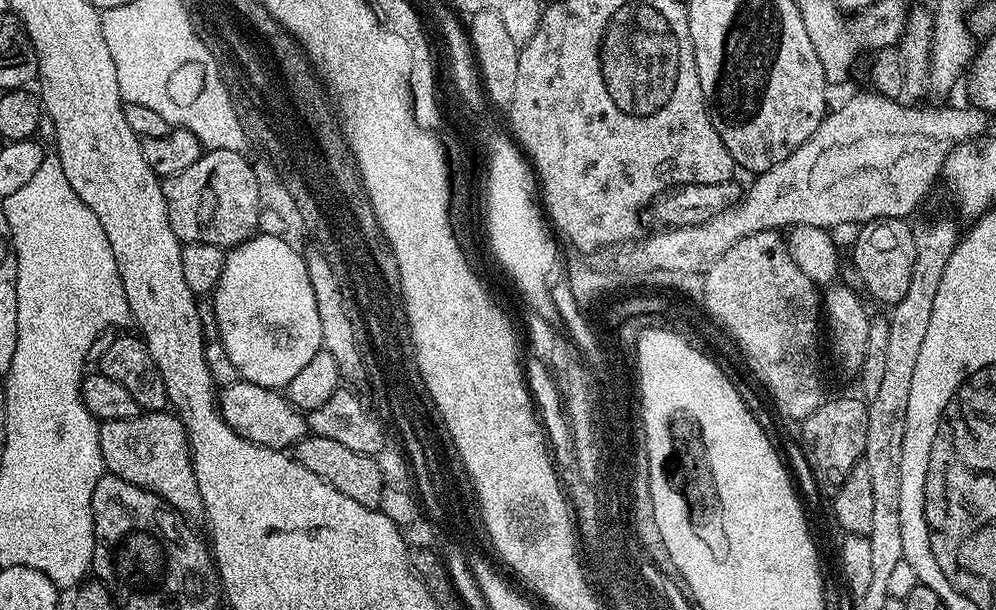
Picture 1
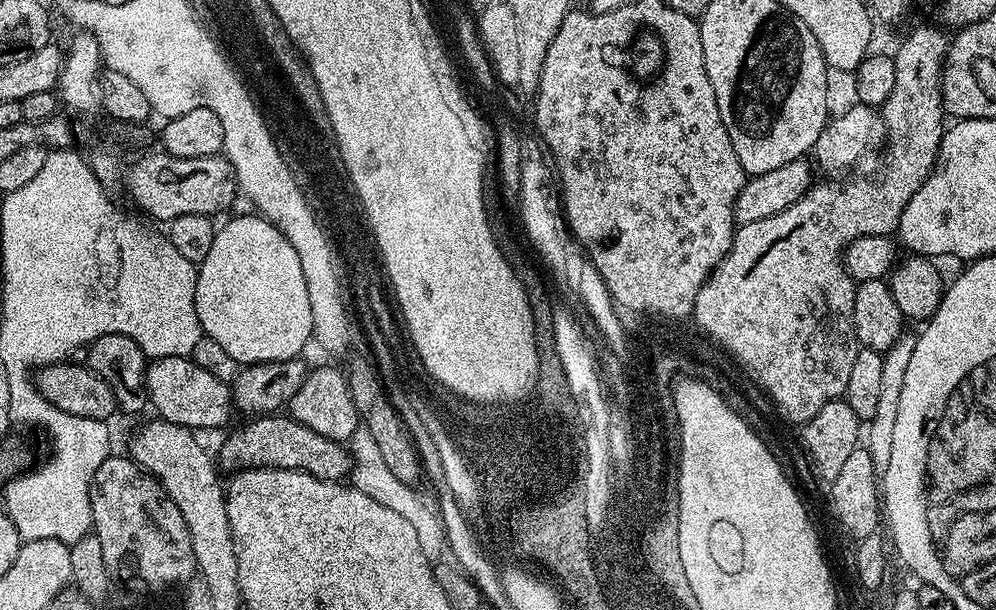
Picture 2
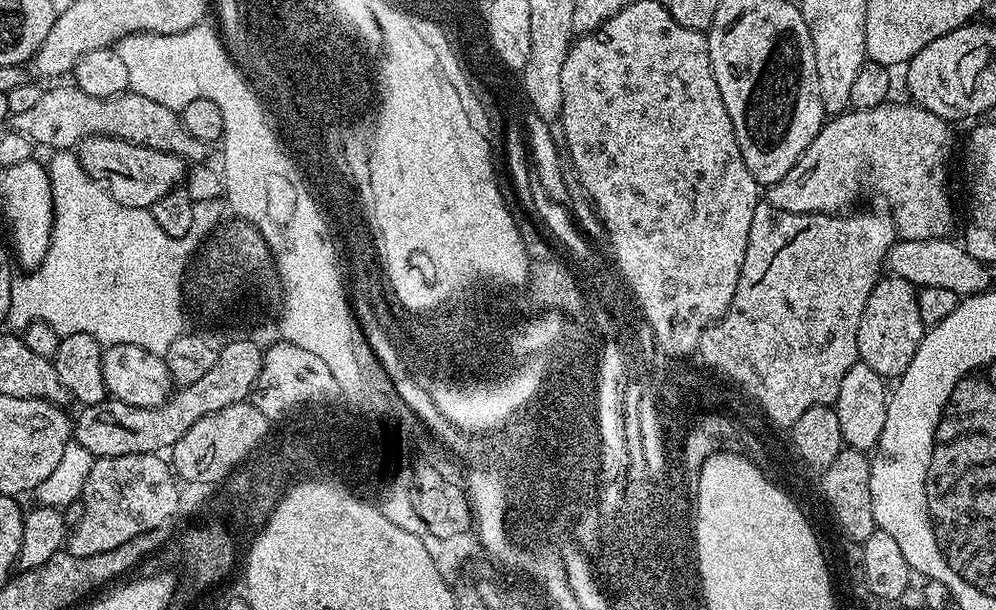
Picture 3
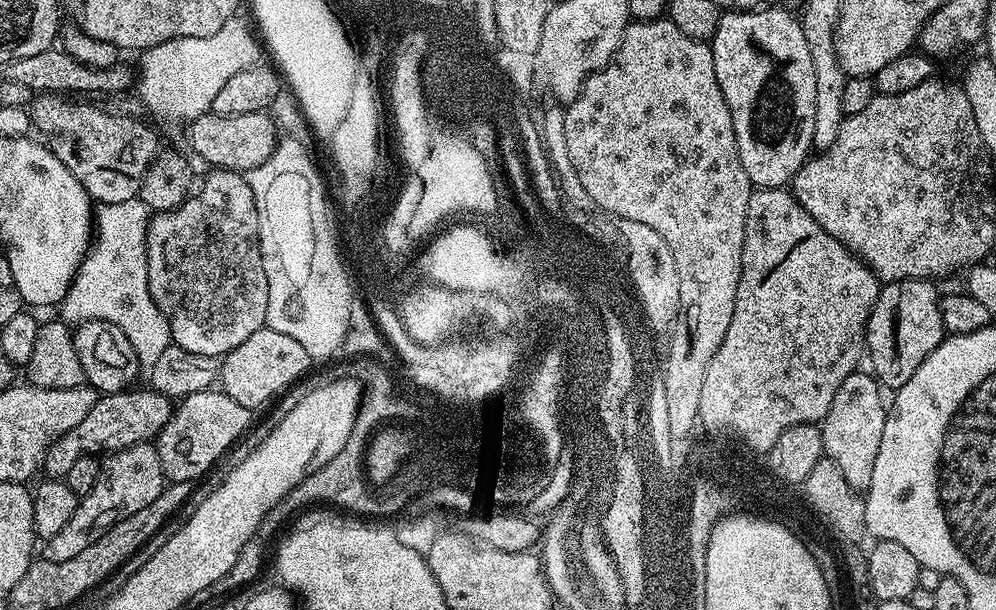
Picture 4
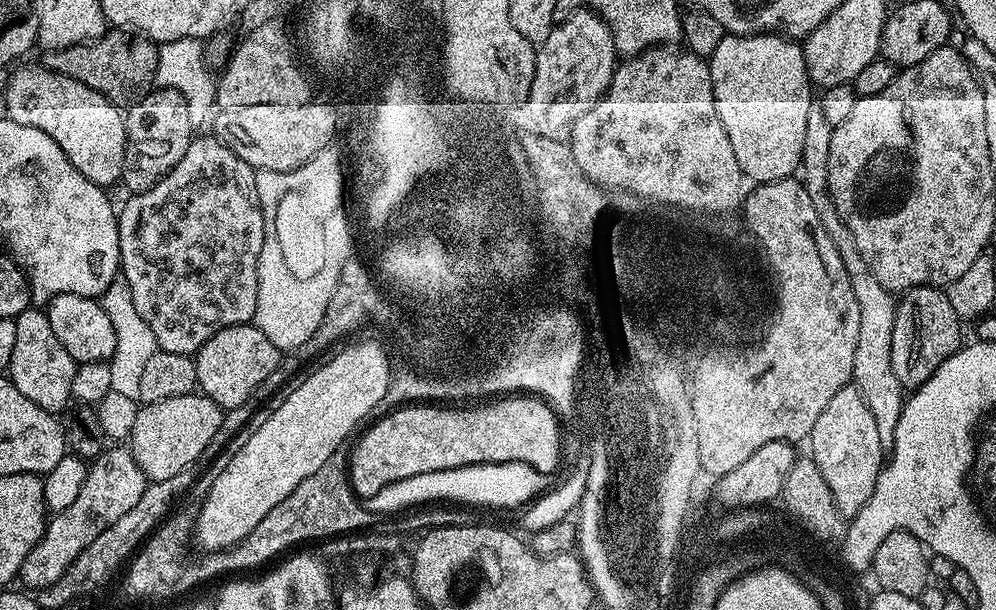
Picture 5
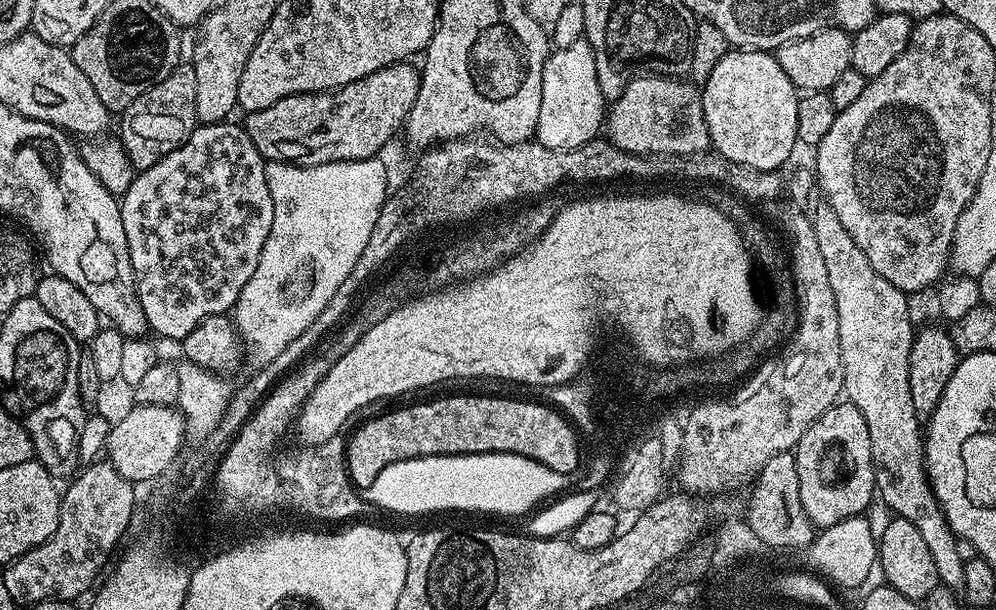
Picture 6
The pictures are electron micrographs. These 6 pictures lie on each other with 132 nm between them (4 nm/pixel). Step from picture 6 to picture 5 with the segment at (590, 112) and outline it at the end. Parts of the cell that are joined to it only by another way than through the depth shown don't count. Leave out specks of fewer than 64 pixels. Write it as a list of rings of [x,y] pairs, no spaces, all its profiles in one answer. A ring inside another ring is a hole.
[[[581,10],[569,20],[559,21],[536,48],[534,82],[527,107],[517,112],[515,123],[520,123],[527,134],[571,141],[578,118],[604,97],[617,67],[618,53],[610,26],[595,12]]]

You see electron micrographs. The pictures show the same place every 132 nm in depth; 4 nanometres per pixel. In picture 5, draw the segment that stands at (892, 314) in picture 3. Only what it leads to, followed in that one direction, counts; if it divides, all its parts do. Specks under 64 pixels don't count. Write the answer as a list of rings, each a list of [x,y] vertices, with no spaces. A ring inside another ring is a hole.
[[[916,287],[897,301],[894,333],[891,334],[891,366],[906,390],[925,384],[938,366],[961,347],[962,321],[949,303],[943,289]]]

